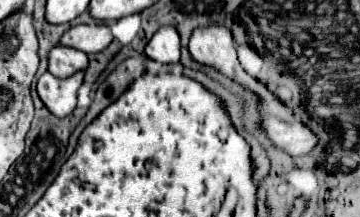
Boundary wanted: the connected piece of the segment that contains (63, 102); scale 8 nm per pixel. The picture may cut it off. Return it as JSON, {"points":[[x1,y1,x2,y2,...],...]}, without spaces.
{"points":[[48,71,38,79,38,95,48,111,56,117,66,117,76,107,76,91,82,85,84,73,78,71,68,79,56,79]]}

